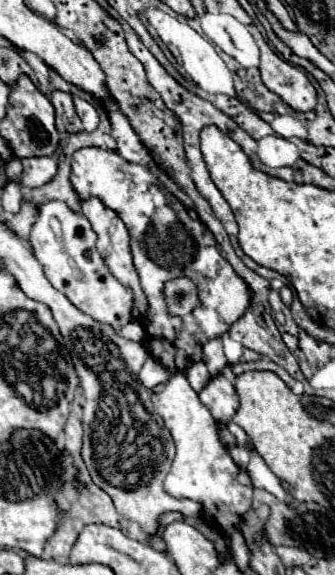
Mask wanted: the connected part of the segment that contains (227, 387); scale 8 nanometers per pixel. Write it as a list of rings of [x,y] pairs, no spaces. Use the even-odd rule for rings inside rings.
[[[224,375],[214,377],[200,391],[200,401],[210,409],[212,417],[218,423],[228,423],[234,417],[234,413],[238,411],[238,407],[240,407],[238,393],[236,393],[234,385]]]

